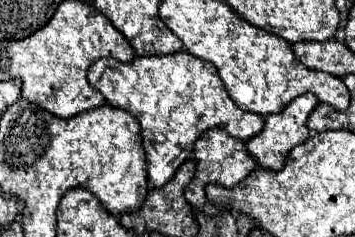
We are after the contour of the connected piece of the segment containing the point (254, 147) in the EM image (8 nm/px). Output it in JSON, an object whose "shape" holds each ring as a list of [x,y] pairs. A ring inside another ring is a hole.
{"shape":[[[305,93],[305,95],[297,97],[297,99],[293,99],[281,113],[265,117],[263,131],[245,143],[245,149],[247,149],[249,155],[253,155],[253,159],[257,161],[257,167],[269,169],[269,171],[279,171],[283,167],[287,153],[293,147],[297,147],[297,145],[301,145],[301,143],[305,143],[309,139],[309,129],[307,129],[305,121],[307,121],[309,113],[315,107],[317,107],[317,97]]]}

